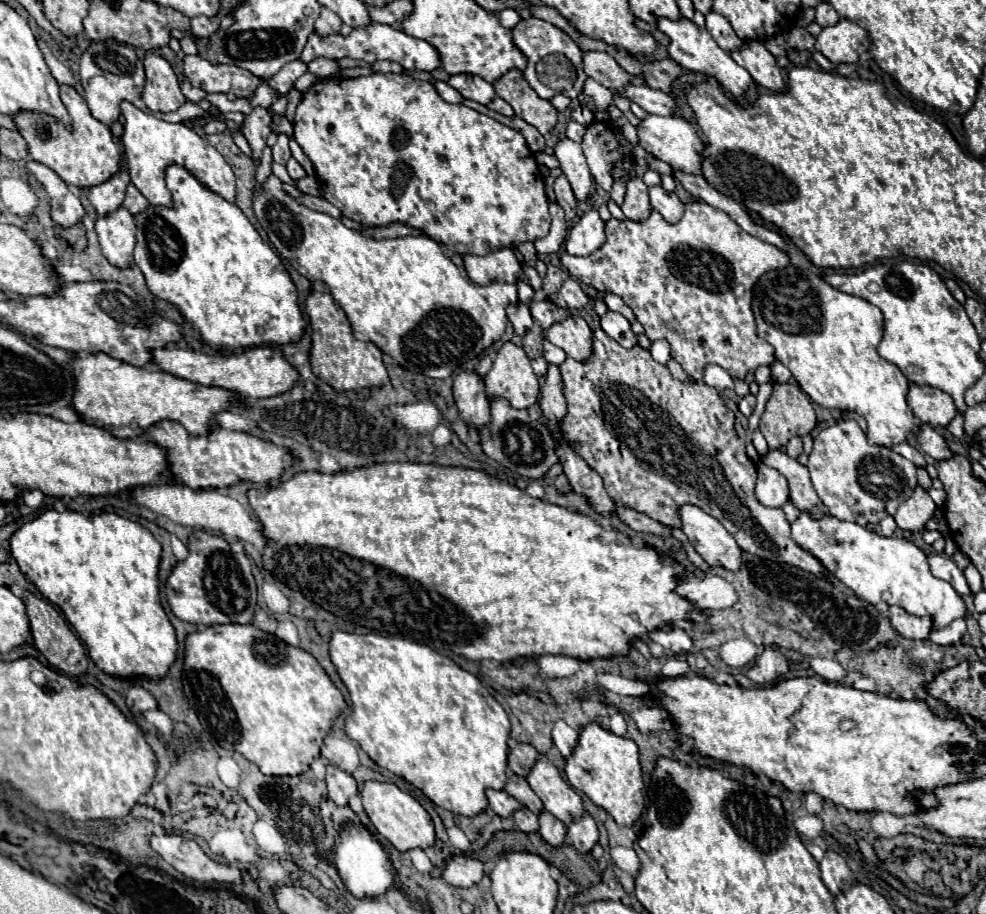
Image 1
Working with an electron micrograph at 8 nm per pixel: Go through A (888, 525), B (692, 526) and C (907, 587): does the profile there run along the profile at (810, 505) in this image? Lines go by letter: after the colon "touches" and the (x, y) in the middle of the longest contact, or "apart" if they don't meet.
A: apart
B: apart
C: touches (812, 516)

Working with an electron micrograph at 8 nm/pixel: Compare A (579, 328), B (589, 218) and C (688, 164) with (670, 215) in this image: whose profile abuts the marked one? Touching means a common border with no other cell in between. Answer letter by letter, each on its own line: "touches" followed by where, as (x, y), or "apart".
A: apart
B: apart
C: apart

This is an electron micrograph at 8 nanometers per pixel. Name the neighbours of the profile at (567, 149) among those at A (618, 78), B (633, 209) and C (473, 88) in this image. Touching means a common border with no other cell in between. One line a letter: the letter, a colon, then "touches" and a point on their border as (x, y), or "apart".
A: apart
B: apart
C: apart

